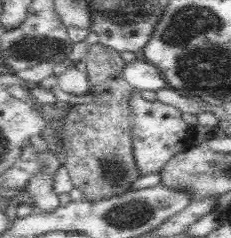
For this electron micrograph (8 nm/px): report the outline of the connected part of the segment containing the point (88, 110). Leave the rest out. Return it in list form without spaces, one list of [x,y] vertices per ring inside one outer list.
[[[101,42],[88,45],[86,73],[88,74],[90,91],[98,95],[98,100],[92,104],[70,106],[70,114],[61,127],[60,138],[66,161],[64,167],[71,176],[71,182],[77,189],[81,189],[87,200],[97,200],[121,194],[129,183],[138,178],[138,171],[132,152],[132,135],[130,132],[130,108],[128,97],[131,91],[136,91],[122,74],[125,61],[115,49],[103,45]]]

